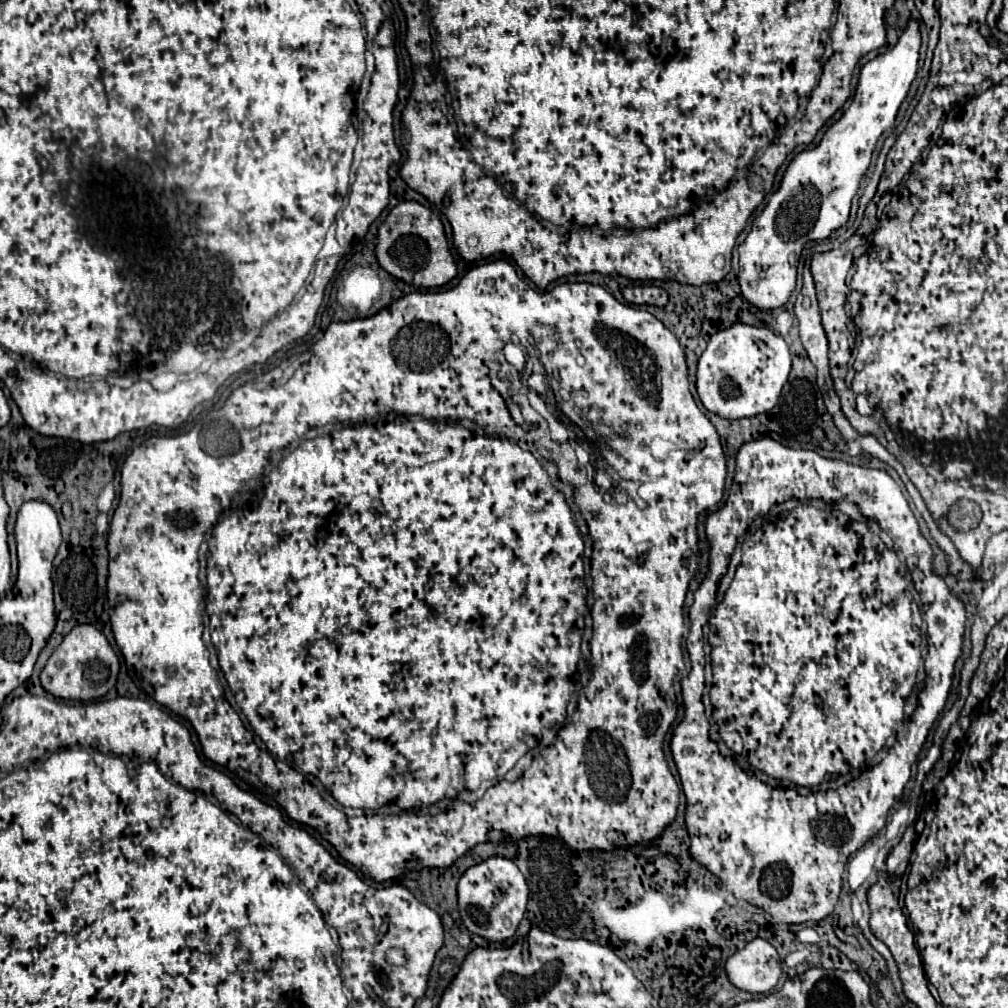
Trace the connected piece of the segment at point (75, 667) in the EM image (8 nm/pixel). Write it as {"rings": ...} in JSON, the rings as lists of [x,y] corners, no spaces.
{"rings":[[[80,624],[70,630],[70,634],[62,640],[62,644],[54,650],[48,664],[44,666],[40,680],[46,692],[64,700],[94,700],[104,696],[118,678],[120,662],[114,654],[110,642],[104,638],[100,630],[90,624]]]}

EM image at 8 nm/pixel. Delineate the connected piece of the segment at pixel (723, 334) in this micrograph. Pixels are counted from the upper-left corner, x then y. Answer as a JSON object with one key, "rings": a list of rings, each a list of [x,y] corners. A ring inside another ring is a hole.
{"rings":[[[732,324],[708,340],[706,350],[698,360],[696,390],[706,410],[720,418],[738,420],[758,416],[776,406],[782,386],[790,372],[788,344],[768,328],[748,324]]]}

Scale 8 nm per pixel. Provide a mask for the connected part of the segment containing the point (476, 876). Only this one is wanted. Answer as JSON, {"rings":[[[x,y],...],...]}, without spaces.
{"rings":[[[492,856],[480,864],[470,866],[458,880],[458,910],[464,926],[492,942],[502,942],[514,936],[528,902],[528,886],[518,866],[500,856]]]}

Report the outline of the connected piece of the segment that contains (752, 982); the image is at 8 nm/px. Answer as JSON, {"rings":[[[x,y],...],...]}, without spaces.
{"rings":[[[754,938],[726,960],[726,974],[742,990],[770,992],[782,974],[780,956],[770,942]]]}

